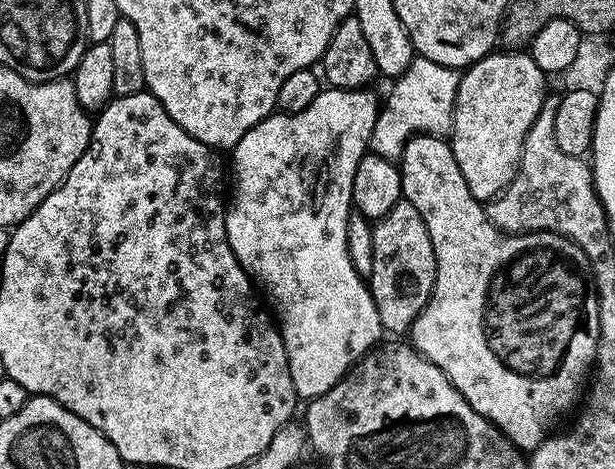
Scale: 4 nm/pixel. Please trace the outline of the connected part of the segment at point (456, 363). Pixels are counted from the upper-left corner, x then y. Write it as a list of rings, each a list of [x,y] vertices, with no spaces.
[[[415,135],[405,145],[401,160],[403,177],[403,199],[413,205],[421,213],[425,221],[425,229],[429,229],[429,241],[433,241],[435,254],[435,284],[433,293],[427,302],[427,308],[413,321],[409,332],[409,342],[416,351],[420,351],[427,360],[495,427],[502,431],[505,438],[524,453],[537,449],[547,438],[558,415],[563,415],[575,402],[581,399],[581,392],[588,382],[595,365],[595,351],[599,348],[599,294],[595,292],[595,281],[591,273],[591,262],[583,250],[569,237],[558,235],[552,231],[524,231],[522,233],[504,233],[491,224],[484,204],[469,193],[469,185],[465,185],[465,177],[461,177],[461,169],[457,169],[457,157],[453,157],[453,149],[446,138],[437,135]]]

